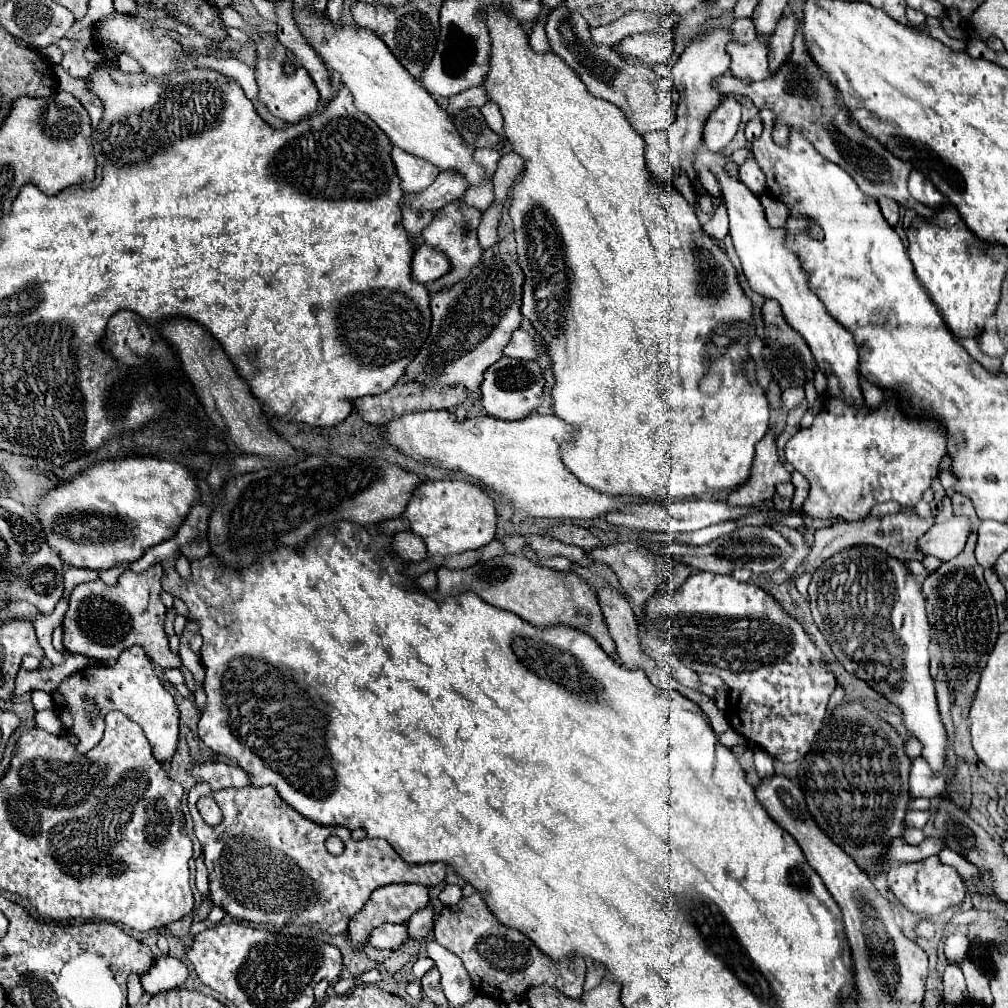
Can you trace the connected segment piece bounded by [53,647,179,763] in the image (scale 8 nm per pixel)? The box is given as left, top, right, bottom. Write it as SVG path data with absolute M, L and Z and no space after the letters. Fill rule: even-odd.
M139 647L125 649L113 667L85 667L69 675L53 693L53 701L63 721L63 727L67 727L69 733L79 737L79 743L77 743L79 753L93 749L101 741L103 729L105 729L105 715L111 711L121 711L131 721L141 725L141 729L145 731L153 747L153 755L159 763L169 761L173 753L177 751L179 709L175 705L173 695L157 679L149 657L145 657L145 651L141 651ZM87 701L93 701L99 709L99 715L95 721L89 719L89 713L85 707Z

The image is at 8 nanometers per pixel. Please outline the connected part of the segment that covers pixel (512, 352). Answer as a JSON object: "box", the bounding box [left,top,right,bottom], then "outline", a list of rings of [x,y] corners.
{"box":[503,329,537,359],"outline":[[[517,329],[509,341],[509,345],[503,349],[505,357],[517,357],[517,359],[537,359],[537,343],[531,333]]]}

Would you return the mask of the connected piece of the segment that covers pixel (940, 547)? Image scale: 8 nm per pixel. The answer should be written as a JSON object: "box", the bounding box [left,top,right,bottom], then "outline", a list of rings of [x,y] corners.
{"box":[921,515,971,561],"outline":[[[953,515],[945,523],[935,523],[923,537],[921,537],[921,551],[925,555],[935,555],[943,561],[953,559],[959,555],[971,535],[971,521],[965,515]]]}

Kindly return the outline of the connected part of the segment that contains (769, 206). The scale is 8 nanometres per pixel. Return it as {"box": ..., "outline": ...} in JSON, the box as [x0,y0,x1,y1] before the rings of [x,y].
{"box":[761,195,789,227],"outline":[[[761,195],[761,203],[763,203],[763,207],[765,207],[769,225],[781,227],[781,225],[789,219],[789,209],[785,207],[785,203],[781,205],[779,199],[775,199],[775,197],[771,197],[771,195]]]}

